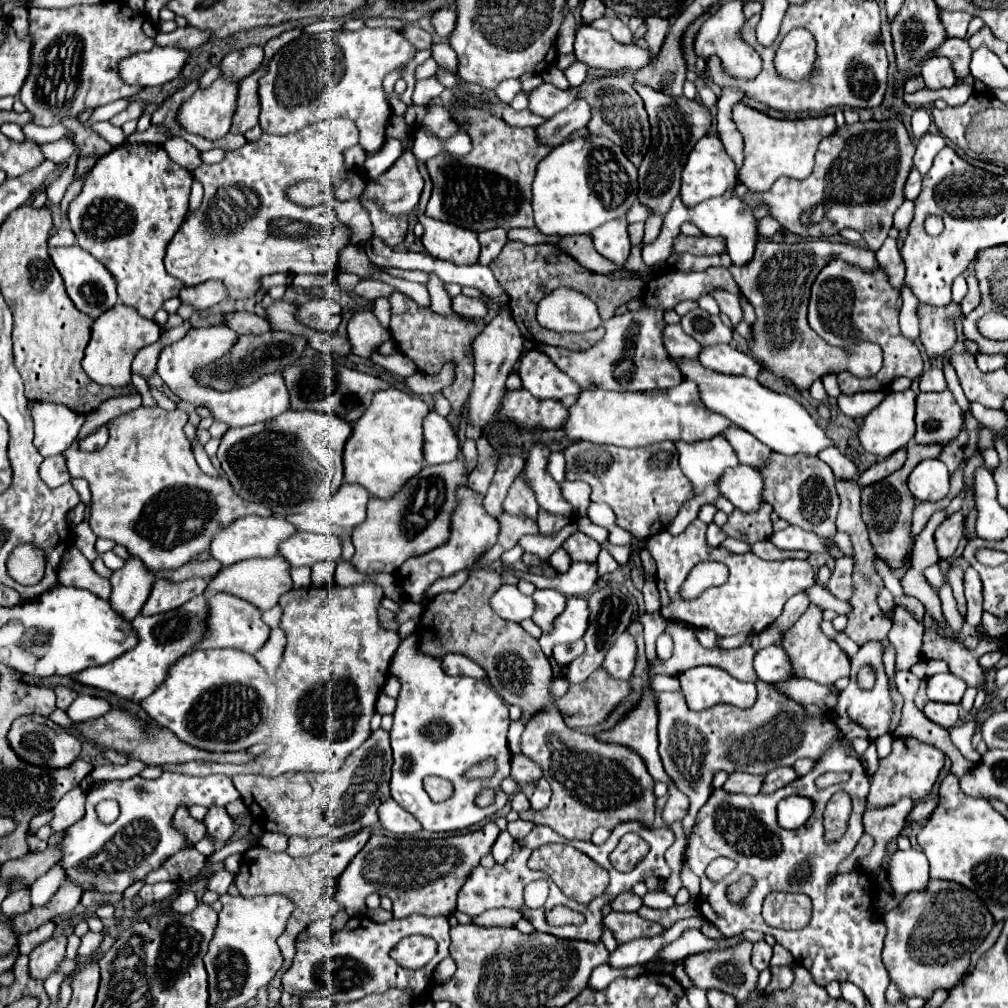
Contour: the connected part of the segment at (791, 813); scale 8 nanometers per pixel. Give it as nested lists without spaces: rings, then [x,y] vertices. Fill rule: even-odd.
[[[792,795],[778,803],[778,823],[784,829],[802,827],[812,813],[814,813],[814,801],[802,795]]]

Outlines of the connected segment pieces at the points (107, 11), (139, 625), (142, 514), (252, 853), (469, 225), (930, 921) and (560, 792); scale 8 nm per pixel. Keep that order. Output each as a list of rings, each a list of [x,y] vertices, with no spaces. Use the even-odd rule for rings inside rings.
[[[104,1],[70,9],[32,7],[28,21],[34,47],[30,75],[20,91],[20,101],[34,115],[34,123],[54,125],[66,115],[76,117],[86,107],[96,109],[142,91],[142,87],[120,83],[120,75],[116,75],[120,59],[154,47],[154,39],[142,33],[144,15],[132,11],[124,1]]]
[[[200,595],[200,597],[190,599],[182,607],[168,611],[168,613],[162,613],[162,615],[154,615],[154,617],[138,615],[132,621],[132,629],[136,631],[136,637],[138,637],[136,647],[132,647],[130,651],[126,651],[124,655],[120,655],[118,659],[114,659],[106,665],[84,669],[84,671],[76,673],[72,679],[80,685],[114,693],[124,701],[140,703],[152,691],[156,691],[156,687],[164,681],[168,667],[176,659],[180,659],[184,653],[192,651],[192,645],[204,637],[206,611],[208,611],[206,599],[204,599],[204,595]]]
[[[138,407],[126,415],[110,421],[110,439],[108,443],[94,453],[80,451],[76,443],[64,451],[68,471],[72,477],[84,477],[90,483],[92,503],[90,503],[90,527],[96,537],[112,539],[118,545],[124,545],[130,555],[140,557],[148,569],[178,569],[184,563],[196,559],[208,549],[210,537],[232,523],[238,517],[246,515],[264,515],[264,507],[240,499],[226,477],[208,477],[200,471],[194,461],[190,441],[184,435],[184,425],[188,413],[184,411],[164,411],[160,407]]]
[[[362,829],[360,833],[346,837],[346,839],[338,839],[332,841],[328,845],[324,845],[320,851],[316,851],[310,857],[300,857],[294,859],[288,853],[270,853],[268,849],[256,845],[254,849],[246,851],[240,863],[240,871],[234,879],[240,895],[244,897],[256,897],[256,895],[288,895],[288,899],[292,899],[292,903],[296,903],[296,911],[290,915],[288,919],[288,927],[284,929],[284,933],[278,939],[278,947],[284,959],[292,959],[296,949],[294,949],[294,941],[298,937],[298,933],[302,933],[306,929],[306,925],[314,919],[320,917],[332,917],[340,905],[336,899],[332,899],[334,889],[336,889],[336,879],[338,875],[346,869],[346,865],[350,863],[350,859],[366,845],[366,841],[370,839],[370,829]]]
[[[480,107],[468,109],[466,121],[472,151],[460,159],[440,153],[426,163],[434,183],[426,213],[432,219],[440,219],[476,233],[492,227],[534,227],[530,205],[532,181],[536,165],[550,153],[550,147],[542,147],[536,141],[532,127],[510,127]]]
[[[930,879],[924,891],[908,893],[900,905],[884,915],[886,939],[882,961],[890,979],[908,995],[930,999],[934,991],[950,991],[970,967],[970,955],[994,925],[994,917],[982,899],[954,881]]]
[[[556,707],[536,713],[522,733],[522,753],[544,771],[552,787],[552,799],[542,811],[524,811],[520,819],[548,825],[564,839],[588,841],[596,827],[614,829],[618,823],[636,821],[652,827],[656,811],[654,779],[644,759],[632,749],[600,741],[594,735],[566,727]]]

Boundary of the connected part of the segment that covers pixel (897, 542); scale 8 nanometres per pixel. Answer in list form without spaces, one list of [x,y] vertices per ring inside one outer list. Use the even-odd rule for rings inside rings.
[[[908,443],[908,459],[904,463],[902,469],[894,471],[892,475],[884,477],[878,483],[872,483],[868,487],[862,489],[862,517],[866,521],[868,533],[870,533],[870,543],[874,547],[874,551],[890,565],[890,569],[898,571],[902,567],[906,567],[910,551],[914,547],[914,535],[912,535],[912,511],[914,511],[914,499],[912,493],[906,487],[906,479],[910,475],[910,471],[928,457],[938,457],[942,453],[944,447],[920,447],[918,443]]]

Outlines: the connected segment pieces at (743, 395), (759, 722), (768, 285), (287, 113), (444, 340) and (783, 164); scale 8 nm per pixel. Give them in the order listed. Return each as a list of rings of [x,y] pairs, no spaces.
[[[670,357],[670,361],[680,369],[684,379],[692,379],[698,383],[700,399],[704,407],[724,415],[734,425],[746,429],[758,441],[768,445],[772,451],[778,451],[784,455],[796,455],[796,453],[816,455],[820,449],[832,445],[832,441],[816,425],[816,421],[808,415],[808,411],[800,403],[796,403],[792,397],[774,393],[750,377],[742,377],[742,375],[734,377],[734,375],[720,375],[718,371],[706,371],[706,367],[698,359]]]
[[[758,680],[756,687],[758,699],[752,709],[718,703],[704,711],[690,711],[682,693],[654,692],[660,759],[676,787],[690,799],[688,815],[682,821],[686,837],[696,823],[698,809],[708,801],[716,771],[766,775],[776,767],[790,767],[798,759],[818,759],[836,735],[830,719],[808,717],[798,703],[780,695],[774,684]]]
[[[758,241],[752,263],[744,267],[730,265],[730,273],[736,279],[742,295],[750,301],[756,311],[756,321],[752,325],[752,339],[748,341],[748,353],[758,359],[764,371],[774,373],[790,381],[798,389],[810,389],[816,379],[826,375],[838,375],[848,371],[859,378],[872,377],[882,367],[880,347],[869,341],[860,341],[852,347],[832,347],[820,335],[816,335],[808,321],[808,297],[810,285],[816,273],[828,263],[828,259],[842,259],[864,271],[876,271],[876,257],[866,247],[856,247],[850,243],[830,243],[830,241],[805,241],[788,245]]]
[[[360,29],[360,31],[324,31],[324,33],[302,33],[292,43],[284,45],[270,61],[266,73],[258,79],[260,117],[258,125],[264,133],[288,135],[302,125],[318,123],[330,117],[348,117],[360,131],[360,147],[366,153],[376,153],[384,145],[384,123],[392,115],[388,95],[384,95],[382,79],[396,67],[406,65],[414,57],[416,49],[396,29]]]
[[[394,291],[390,295],[390,305],[392,305],[392,319],[390,319],[392,339],[398,345],[400,353],[410,357],[418,365],[418,371],[422,371],[426,375],[438,375],[446,363],[456,365],[456,379],[452,385],[442,389],[442,395],[452,405],[452,411],[446,419],[452,423],[454,431],[458,431],[458,417],[462,415],[464,403],[468,399],[468,385],[472,385],[472,377],[474,377],[472,341],[476,339],[476,335],[480,335],[480,331],[486,327],[486,323],[482,319],[470,321],[460,315],[452,315],[452,317],[438,315],[430,307],[420,307],[418,303],[414,303],[410,297],[406,297],[400,291]]]
[[[738,101],[732,107],[732,121],[744,137],[744,165],[740,169],[740,181],[750,189],[764,193],[776,179],[794,177],[806,179],[814,167],[814,153],[822,137],[836,129],[834,115],[806,117],[806,119],[774,119],[758,109],[752,109]]]

